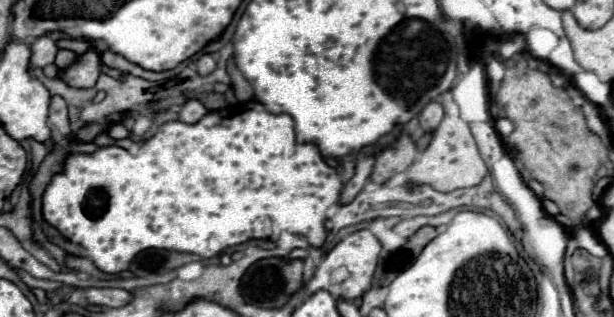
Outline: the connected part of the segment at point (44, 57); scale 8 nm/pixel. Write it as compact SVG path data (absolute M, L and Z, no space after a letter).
M39 37L33 45L31 45L31 65L33 67L45 67L49 63L55 61L55 55L59 51L59 47L55 45L55 41L51 37Z

